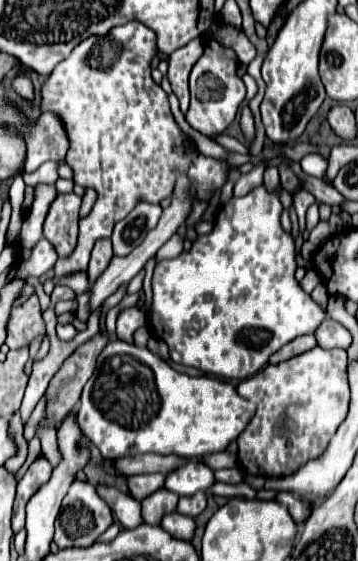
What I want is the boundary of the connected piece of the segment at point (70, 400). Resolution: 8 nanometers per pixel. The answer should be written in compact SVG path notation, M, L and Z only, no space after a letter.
M95 335L91 341L77 347L75 353L69 355L61 369L55 373L47 387L49 393L47 415L51 423L63 419L79 403L83 385L93 375L95 361L103 347L107 345L107 341L109 341L107 335Z

